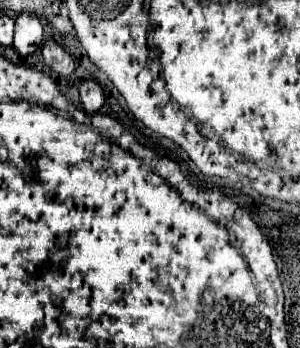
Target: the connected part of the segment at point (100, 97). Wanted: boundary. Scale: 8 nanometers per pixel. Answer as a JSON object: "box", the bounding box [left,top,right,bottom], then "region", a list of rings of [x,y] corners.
{"box":[80,79,106,113],"region":[[[86,79],[80,85],[80,99],[82,99],[82,105],[84,105],[86,113],[96,113],[106,101],[102,87],[92,79]]]}

